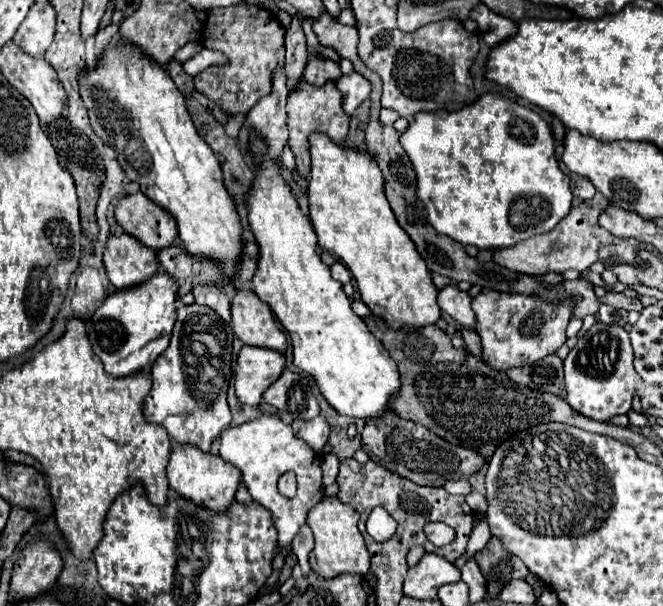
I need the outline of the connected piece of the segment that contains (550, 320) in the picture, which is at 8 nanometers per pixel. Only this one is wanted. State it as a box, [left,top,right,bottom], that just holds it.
[472,289,576,371]

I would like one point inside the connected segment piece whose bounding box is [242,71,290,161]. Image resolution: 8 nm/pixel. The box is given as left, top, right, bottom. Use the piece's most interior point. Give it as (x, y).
(268, 117)

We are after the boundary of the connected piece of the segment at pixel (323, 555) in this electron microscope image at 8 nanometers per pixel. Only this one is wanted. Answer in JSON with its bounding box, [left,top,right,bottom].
[306,495,370,579]

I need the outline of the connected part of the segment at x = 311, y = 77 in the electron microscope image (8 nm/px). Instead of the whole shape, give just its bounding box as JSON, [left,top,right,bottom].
[304,53,342,85]

